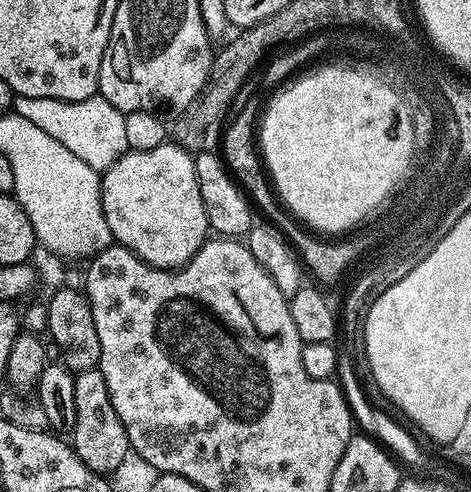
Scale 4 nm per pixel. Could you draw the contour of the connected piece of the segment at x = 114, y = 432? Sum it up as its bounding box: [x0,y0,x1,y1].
[71,367,130,474]

